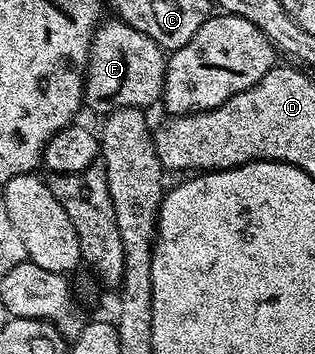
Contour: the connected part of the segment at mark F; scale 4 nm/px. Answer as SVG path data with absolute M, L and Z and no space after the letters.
M113 17L102 22L93 32L93 40L89 46L89 64L85 67L86 108L93 111L108 112L119 107L149 106L160 100L165 84L166 52L147 33L139 33L139 29L131 29L123 20Z

